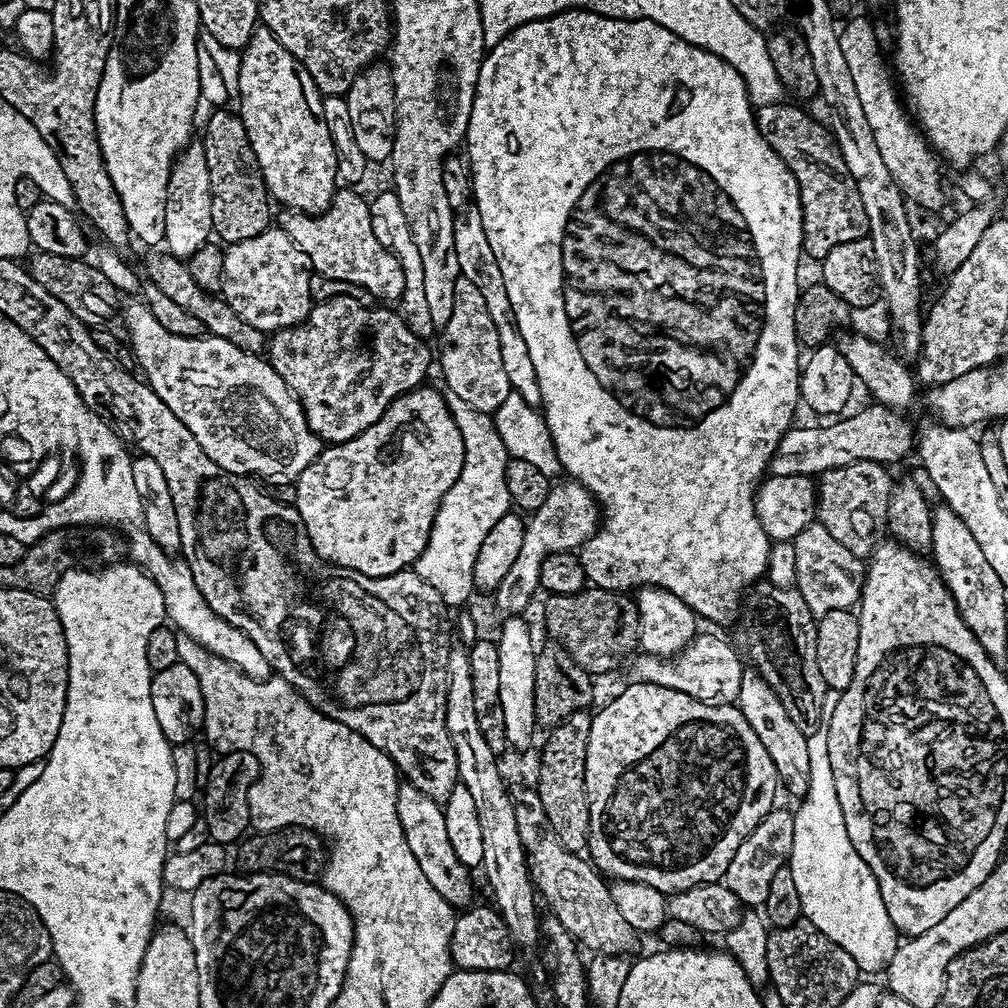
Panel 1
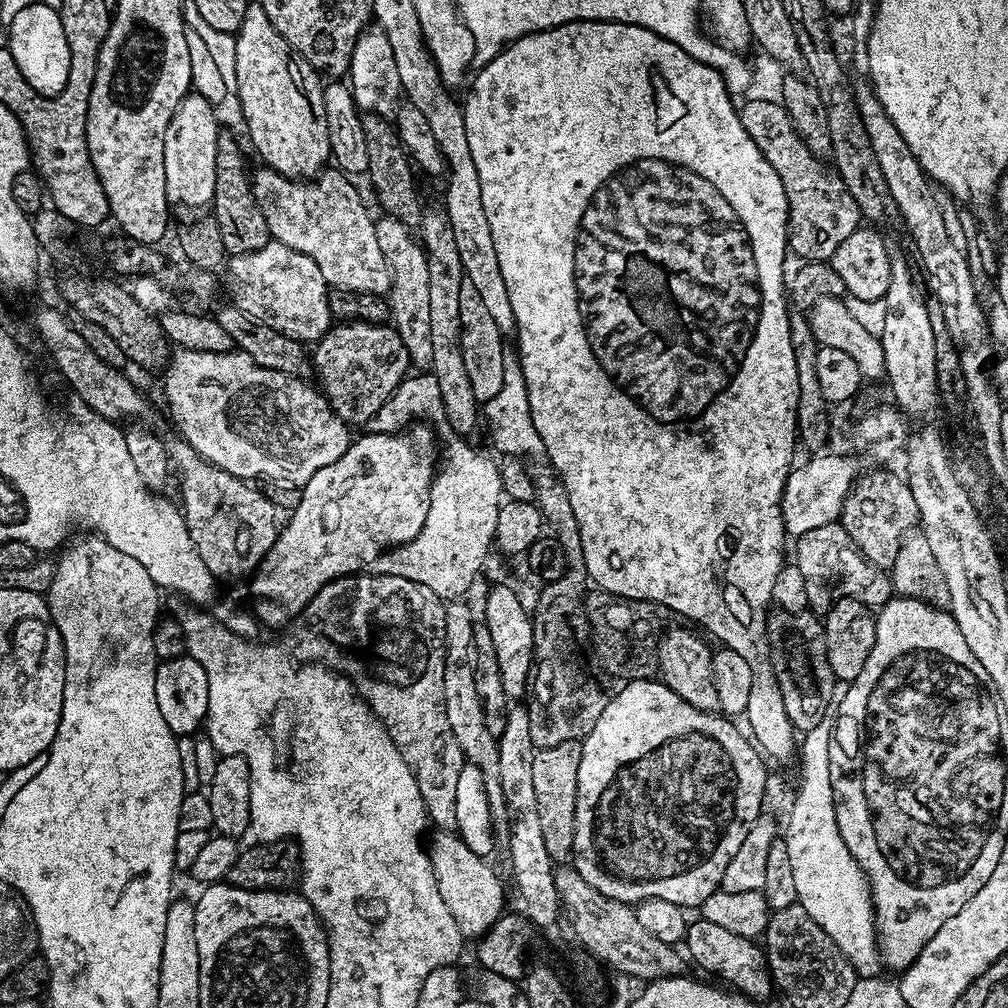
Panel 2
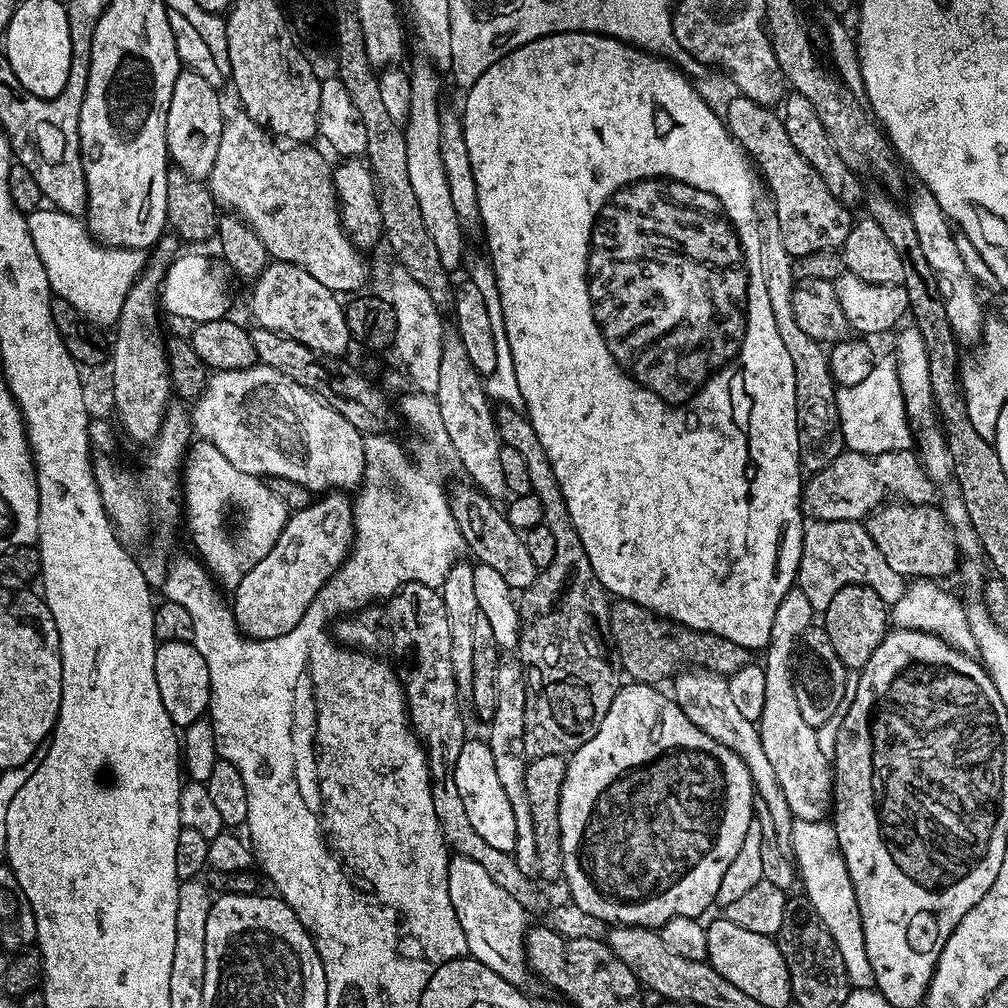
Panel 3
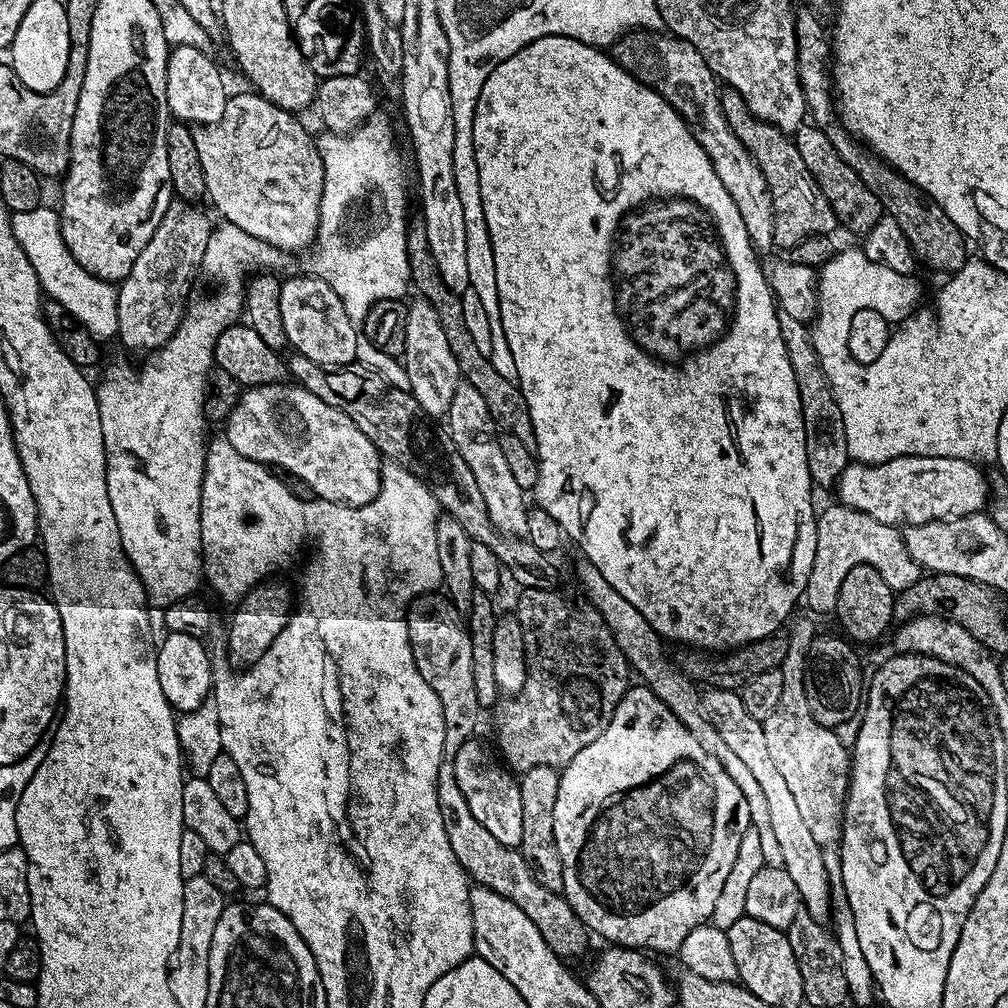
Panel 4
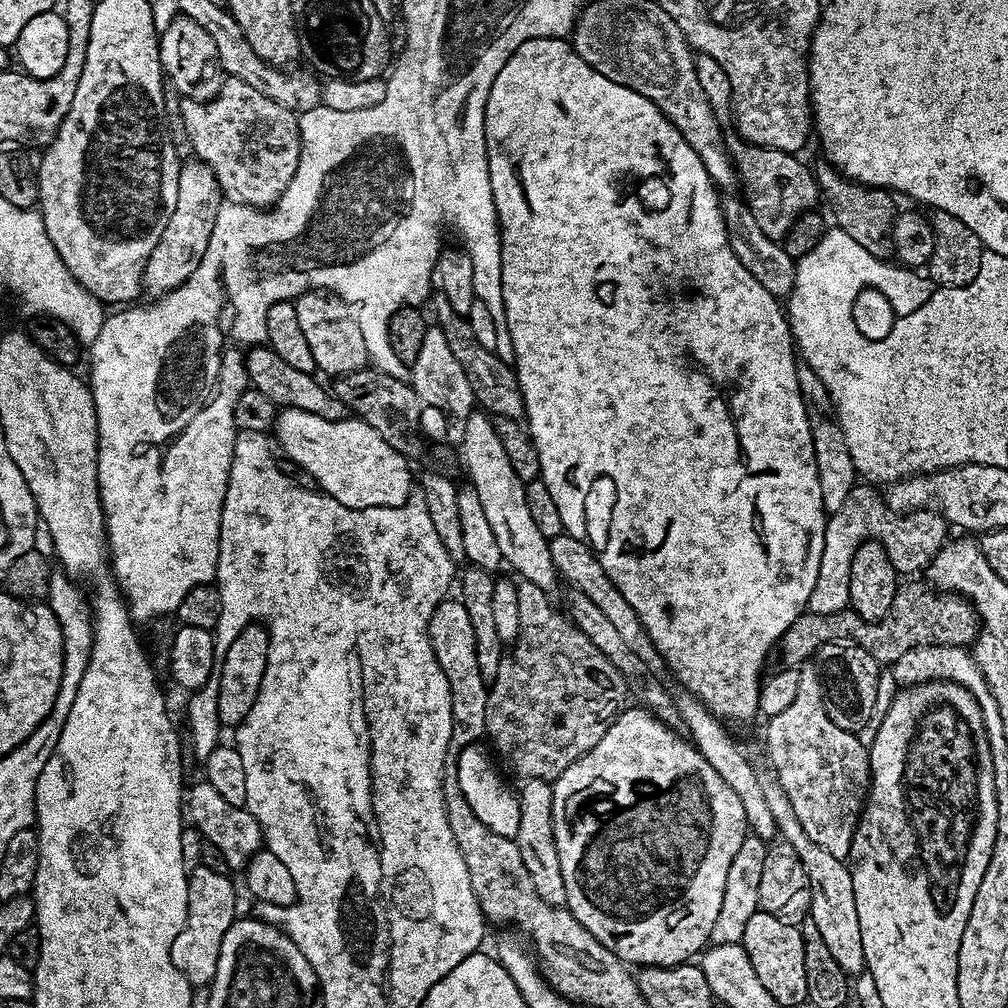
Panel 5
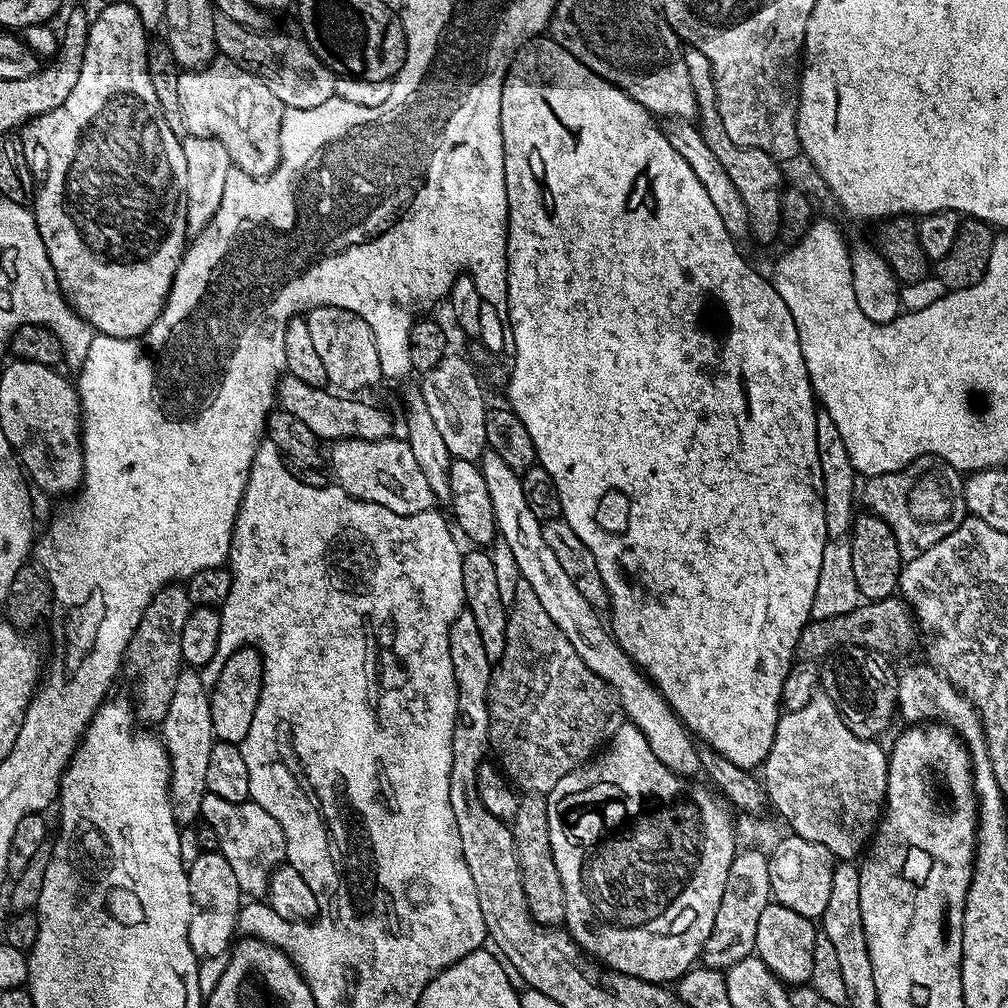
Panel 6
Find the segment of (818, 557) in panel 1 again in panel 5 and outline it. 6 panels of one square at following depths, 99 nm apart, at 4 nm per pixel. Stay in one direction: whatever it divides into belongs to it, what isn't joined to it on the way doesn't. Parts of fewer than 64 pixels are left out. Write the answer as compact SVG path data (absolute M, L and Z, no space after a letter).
M867 482L857 483L850 490L842 510L827 517L822 542L822 562L818 562L818 578L814 582L814 590L810 590L807 611L814 614L834 614L849 607L850 562L854 562L854 550L858 550L858 546L865 540L879 538L888 553L893 558L898 558L899 571L912 572L908 574L923 573L937 552L944 547L950 525L943 516L932 510L915 514L893 514L888 511L885 497L876 492L879 491Z

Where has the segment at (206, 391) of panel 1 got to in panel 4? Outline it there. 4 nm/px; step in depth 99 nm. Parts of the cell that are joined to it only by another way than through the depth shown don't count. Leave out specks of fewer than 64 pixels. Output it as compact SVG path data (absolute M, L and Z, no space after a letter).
M281 382L244 388L226 423L226 435L228 441L244 456L259 464L285 468L289 477L297 476L312 486L319 499L357 508L369 504L380 489L382 456L376 451L373 442L362 434L342 410L327 405L295 383Z

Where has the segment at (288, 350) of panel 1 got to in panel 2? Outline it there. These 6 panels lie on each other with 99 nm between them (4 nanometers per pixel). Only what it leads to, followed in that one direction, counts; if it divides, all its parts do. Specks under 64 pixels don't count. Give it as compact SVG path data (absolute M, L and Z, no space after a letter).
M361 320L340 322L329 328L328 333L320 340L315 341L313 348L310 352L311 367L314 369L315 379L320 379L322 395L337 418L349 426L367 425L368 419L382 410L382 402L386 402L386 398L394 394L396 387L410 372L406 346L402 344L402 338L396 333L395 327L388 324L367 324Z

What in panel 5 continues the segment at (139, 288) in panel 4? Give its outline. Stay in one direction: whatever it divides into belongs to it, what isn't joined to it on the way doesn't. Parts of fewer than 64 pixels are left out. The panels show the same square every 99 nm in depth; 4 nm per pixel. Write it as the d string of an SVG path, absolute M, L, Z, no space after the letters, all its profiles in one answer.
M185 159L178 174L178 202L174 206L174 214L170 214L170 222L166 222L166 230L162 230L162 238L154 246L144 267L142 288L145 293L149 292L152 298L162 297L185 284L190 274L198 270L198 262L202 262L202 254L206 254L221 203L220 183L214 170L201 160Z

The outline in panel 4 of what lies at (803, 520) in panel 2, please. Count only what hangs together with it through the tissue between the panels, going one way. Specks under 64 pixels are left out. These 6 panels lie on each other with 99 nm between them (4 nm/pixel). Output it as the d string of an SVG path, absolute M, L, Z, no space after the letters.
M903 456L881 464L849 463L836 483L834 492L847 508L870 514L878 522L893 526L953 520L984 512L990 500L990 480L971 460Z

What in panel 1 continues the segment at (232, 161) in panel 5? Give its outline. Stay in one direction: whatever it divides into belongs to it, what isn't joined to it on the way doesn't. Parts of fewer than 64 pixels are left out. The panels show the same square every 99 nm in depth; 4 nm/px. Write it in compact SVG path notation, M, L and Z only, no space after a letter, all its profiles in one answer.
M344 186L332 198L332 204L325 212L285 211L282 227L286 234L307 254L313 269L319 275L331 280L350 282L362 286L374 294L377 301L396 302L404 293L402 266L398 258L378 238L374 238L374 226L370 222L369 201L363 200L351 187Z

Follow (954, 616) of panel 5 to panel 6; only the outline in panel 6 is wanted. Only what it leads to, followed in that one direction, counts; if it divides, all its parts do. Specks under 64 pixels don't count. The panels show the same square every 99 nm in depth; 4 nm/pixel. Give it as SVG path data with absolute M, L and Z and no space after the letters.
M899 595L885 600L862 602L850 614L838 614L838 618L811 619L802 630L796 643L800 660L823 661L824 657L839 648L869 648L885 658L892 658L895 652L908 652L918 644L918 629L912 619L912 610Z

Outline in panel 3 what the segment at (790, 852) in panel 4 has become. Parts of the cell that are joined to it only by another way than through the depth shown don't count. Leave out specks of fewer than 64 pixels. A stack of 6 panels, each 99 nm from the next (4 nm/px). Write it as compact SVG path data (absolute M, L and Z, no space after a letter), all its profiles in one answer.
M685 670L675 677L674 683L674 699L682 714L686 714L686 718L690 718L690 722L694 722L698 730L710 734L710 738L734 750L734 754L744 759L752 775L755 795L762 802L766 802L770 822L774 822L774 834L778 834L780 844L787 845L792 838L794 817L786 802L786 794L782 794L782 786L774 774L774 766L770 766L770 758L766 758L766 750L762 750L759 727L739 712L738 706L732 701L727 679L715 676L713 672Z

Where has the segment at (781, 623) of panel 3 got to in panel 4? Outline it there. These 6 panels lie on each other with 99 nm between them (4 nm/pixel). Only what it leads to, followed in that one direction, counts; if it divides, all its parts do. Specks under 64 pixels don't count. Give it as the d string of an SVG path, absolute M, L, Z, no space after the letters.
M795 620L791 621L793 624L788 636L788 653L782 665L782 699L778 706L774 706L774 714L767 716L762 723L770 754L814 842L822 846L836 846L840 843L844 829L844 800L848 797L850 752L845 741L838 739L833 729L824 728L814 719L810 702L806 702L804 673L808 662L808 647L818 634L818 628L812 620Z

